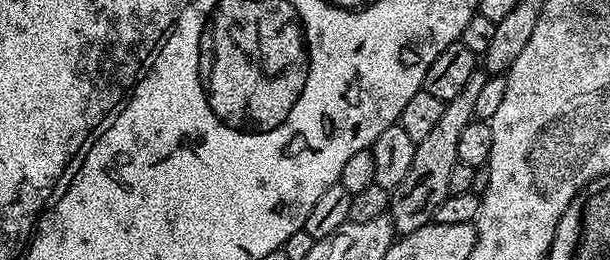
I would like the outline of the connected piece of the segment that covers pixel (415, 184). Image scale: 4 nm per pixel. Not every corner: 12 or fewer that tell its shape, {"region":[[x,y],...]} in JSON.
{"region":[[475,70],[415,144],[389,195],[400,236],[430,223],[450,195],[457,137],[475,119],[488,78]]}

